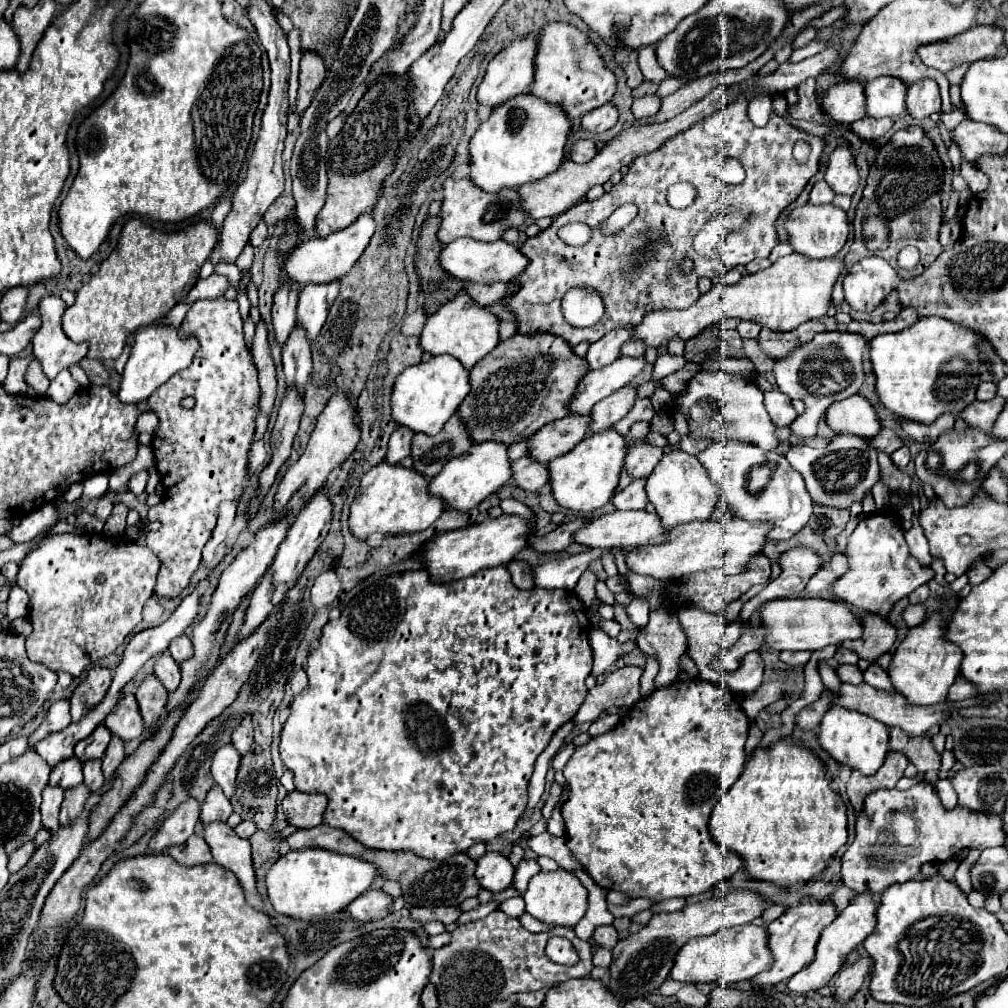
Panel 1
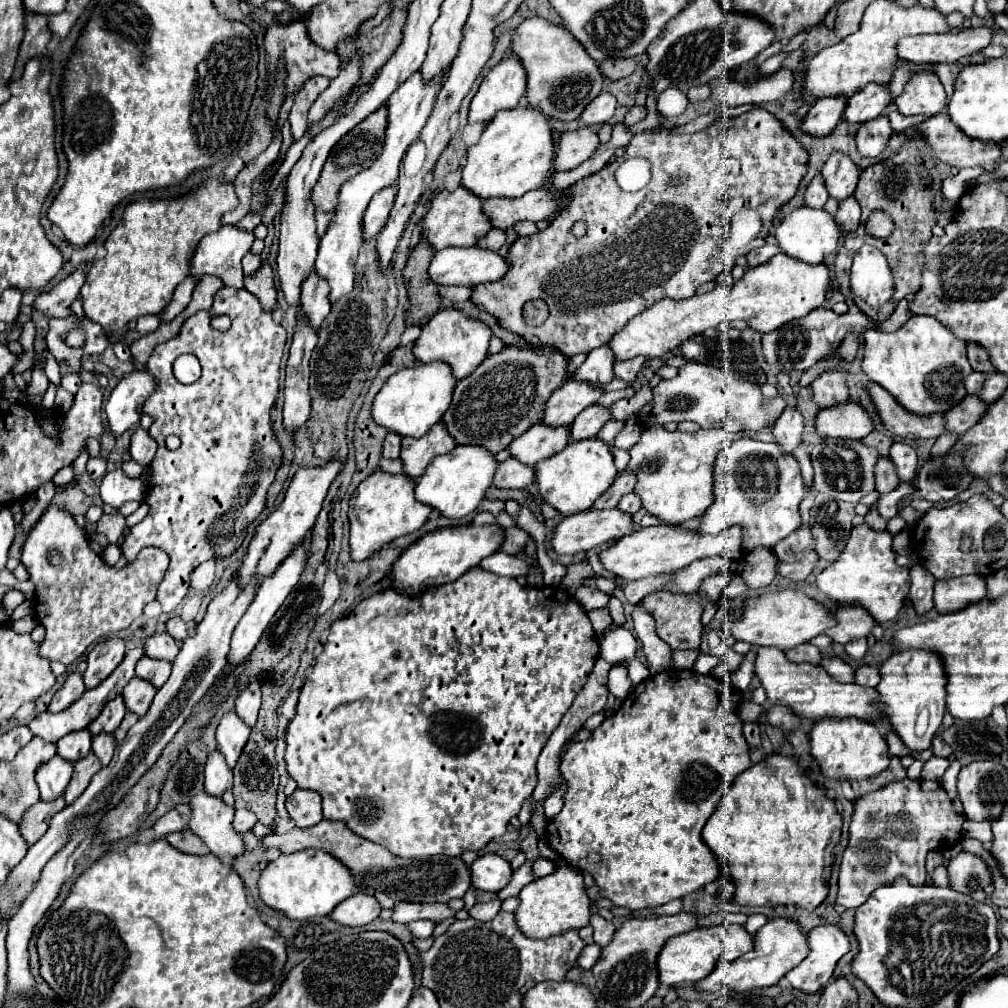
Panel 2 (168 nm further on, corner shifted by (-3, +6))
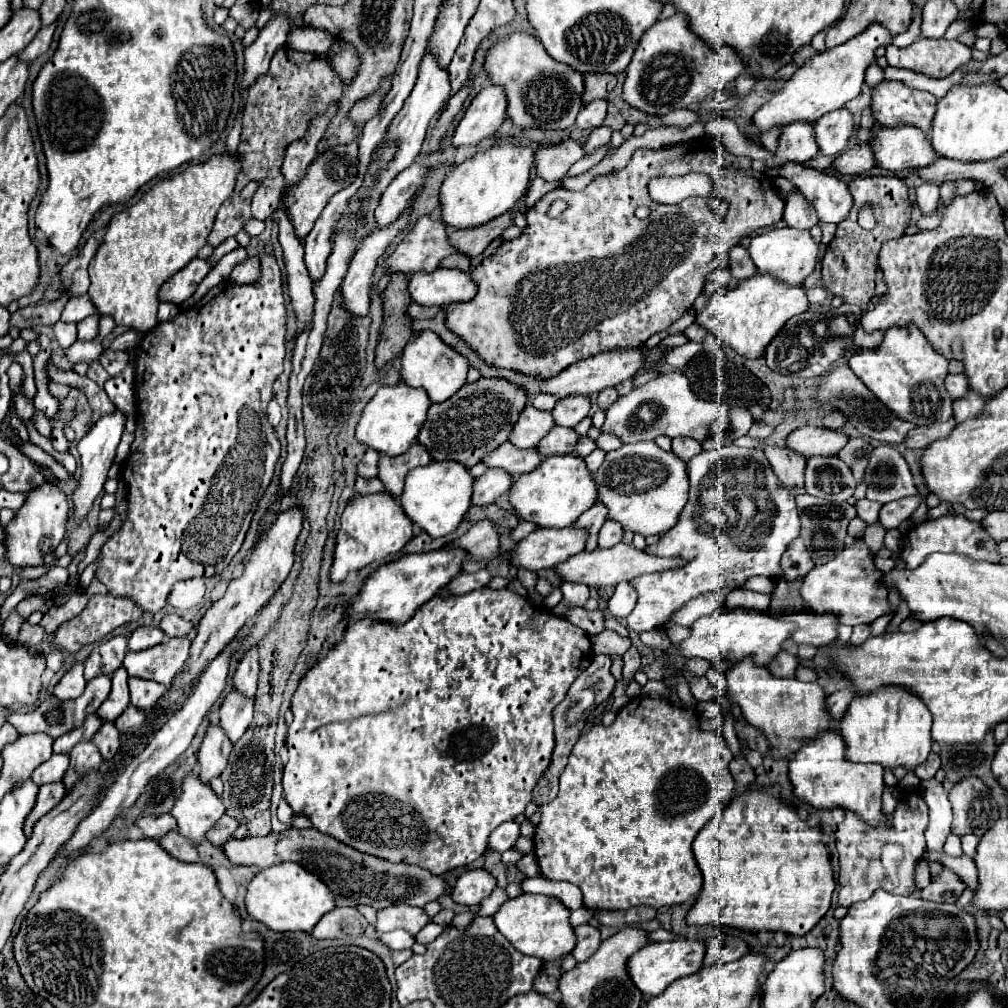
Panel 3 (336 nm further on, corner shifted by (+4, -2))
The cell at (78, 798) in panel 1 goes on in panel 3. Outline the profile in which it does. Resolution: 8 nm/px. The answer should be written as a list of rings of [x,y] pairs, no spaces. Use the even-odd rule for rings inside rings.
[[[81,741],[77,743],[71,751],[69,751],[69,769],[63,775],[63,783],[67,787],[67,791],[91,769],[99,769],[103,763],[103,757],[99,753],[99,749],[95,747],[93,741]]]

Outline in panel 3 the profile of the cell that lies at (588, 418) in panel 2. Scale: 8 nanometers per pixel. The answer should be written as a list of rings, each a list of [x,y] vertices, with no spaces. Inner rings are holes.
[[[553,427],[535,447],[539,451],[539,455],[543,457],[551,457],[551,455],[567,455],[575,449],[579,435],[573,429],[567,427]]]

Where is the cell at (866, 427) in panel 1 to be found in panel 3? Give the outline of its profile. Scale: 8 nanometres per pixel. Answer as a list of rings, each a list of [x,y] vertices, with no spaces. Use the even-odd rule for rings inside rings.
[[[799,427],[793,433],[787,435],[787,449],[803,455],[805,459],[809,457],[829,457],[837,455],[845,443],[849,441],[847,435],[841,431],[829,431],[823,427]]]

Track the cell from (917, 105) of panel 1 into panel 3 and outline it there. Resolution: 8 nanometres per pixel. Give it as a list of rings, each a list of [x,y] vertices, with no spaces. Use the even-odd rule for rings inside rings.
[[[881,81],[871,87],[871,111],[881,127],[913,125],[929,133],[935,103],[931,93],[909,89],[901,81]]]

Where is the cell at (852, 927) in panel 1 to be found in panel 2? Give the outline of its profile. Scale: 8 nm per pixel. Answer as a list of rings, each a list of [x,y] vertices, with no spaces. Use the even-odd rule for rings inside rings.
[[[818,925],[808,933],[808,941],[810,955],[784,979],[796,989],[814,993],[826,987],[838,959],[850,951],[850,937],[840,925]]]

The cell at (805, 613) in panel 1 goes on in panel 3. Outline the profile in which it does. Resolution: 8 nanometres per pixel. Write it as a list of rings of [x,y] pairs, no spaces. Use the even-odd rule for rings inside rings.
[[[717,609],[709,615],[699,617],[691,627],[691,635],[679,643],[679,651],[683,657],[693,659],[707,659],[707,661],[731,661],[739,663],[743,657],[753,657],[755,665],[767,665],[779,651],[781,645],[791,637],[795,631],[795,623],[783,621],[773,613],[757,613],[757,611],[745,611],[745,609],[735,609],[735,611],[719,611]]]

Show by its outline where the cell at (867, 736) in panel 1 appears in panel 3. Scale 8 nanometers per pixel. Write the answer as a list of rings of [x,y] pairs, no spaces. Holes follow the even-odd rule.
[[[823,731],[811,741],[805,741],[789,763],[789,779],[797,799],[815,809],[845,809],[855,813],[869,827],[881,823],[883,769],[879,765],[851,765],[843,761],[843,739],[837,731]]]

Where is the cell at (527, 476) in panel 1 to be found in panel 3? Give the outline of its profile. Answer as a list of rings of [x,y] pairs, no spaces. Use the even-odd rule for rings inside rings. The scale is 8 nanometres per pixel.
[[[487,469],[473,483],[471,503],[473,505],[495,503],[497,497],[505,495],[511,489],[511,481],[513,481],[513,477],[507,477],[507,473],[503,473],[501,469]]]

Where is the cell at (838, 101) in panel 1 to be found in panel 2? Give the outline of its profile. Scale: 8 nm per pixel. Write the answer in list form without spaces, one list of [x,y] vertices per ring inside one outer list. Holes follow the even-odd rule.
[[[824,97],[808,111],[802,121],[802,129],[810,135],[828,135],[842,121],[844,109],[846,97]]]

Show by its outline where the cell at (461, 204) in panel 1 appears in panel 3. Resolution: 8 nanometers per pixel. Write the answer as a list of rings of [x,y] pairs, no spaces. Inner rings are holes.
[[[425,215],[385,259],[383,267],[385,273],[431,273],[437,269],[441,259],[451,253],[455,253],[455,249],[447,245],[447,225],[443,225],[435,215]]]

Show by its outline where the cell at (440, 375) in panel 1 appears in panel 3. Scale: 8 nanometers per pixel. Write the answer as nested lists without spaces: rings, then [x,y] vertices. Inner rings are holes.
[[[397,383],[393,387],[391,385],[381,387],[375,393],[375,397],[365,405],[361,419],[357,423],[355,437],[359,443],[375,449],[381,455],[391,455],[391,457],[401,455],[417,439],[419,429],[427,419],[429,407],[431,407],[431,401],[423,393],[423,389],[411,389],[409,385],[403,385],[403,383]]]

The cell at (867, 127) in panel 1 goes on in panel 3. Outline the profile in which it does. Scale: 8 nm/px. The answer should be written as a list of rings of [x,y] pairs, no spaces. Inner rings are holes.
[[[865,143],[841,153],[831,167],[841,175],[859,175],[875,167],[875,157],[871,157],[871,149],[867,149]]]

